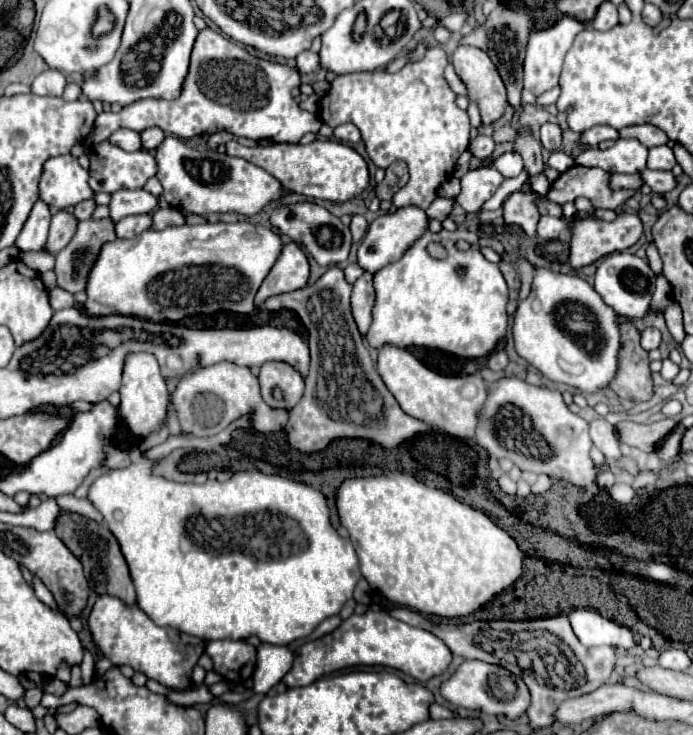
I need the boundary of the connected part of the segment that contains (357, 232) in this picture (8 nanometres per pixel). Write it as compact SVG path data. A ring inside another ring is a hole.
M354 215L354 217L352 217L352 223L350 223L350 231L352 231L354 243L358 243L358 241L364 237L366 229L368 229L368 223L366 223L366 219L364 219L362 215Z

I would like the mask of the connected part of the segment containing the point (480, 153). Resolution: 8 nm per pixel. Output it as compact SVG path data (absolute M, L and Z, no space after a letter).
M478 135L478 137L472 141L472 145L470 145L474 157L484 159L484 161L488 161L488 163L492 163L494 147L496 147L494 139L492 139L492 137L486 137L486 135Z

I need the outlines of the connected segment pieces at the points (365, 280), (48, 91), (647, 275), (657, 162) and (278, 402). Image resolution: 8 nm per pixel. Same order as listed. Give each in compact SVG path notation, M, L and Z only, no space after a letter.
M366 271L360 279L356 279L354 291L352 291L352 315L354 315L354 321L362 335L366 335L370 329L374 303L376 303L374 275Z
M48 69L44 73L40 73L34 83L32 83L32 93L36 95L52 95L52 97L60 97L64 93L66 87L66 77L56 71L56 69Z
M628 251L610 253L598 261L598 271L594 277L594 289L604 299L604 303L608 307L612 307L620 317L626 317L632 321L644 319L652 311L650 303L652 303L654 287L656 287L656 275L652 273L650 265L644 259L640 259Z
M660 145L660 147L652 147L648 151L648 169L672 169L676 165L674 153L668 145Z
M264 363L258 379L264 401L274 409L290 411L302 399L304 377L288 363Z

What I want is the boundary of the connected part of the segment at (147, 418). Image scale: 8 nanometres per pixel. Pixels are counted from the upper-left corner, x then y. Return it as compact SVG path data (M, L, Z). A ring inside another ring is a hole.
M132 353L126 357L124 363L124 377L122 377L122 387L120 387L120 417L122 423L128 427L132 435L136 435L140 441L152 433L156 433L166 419L166 409L168 409L168 389L166 381L160 375L158 361L150 353Z

